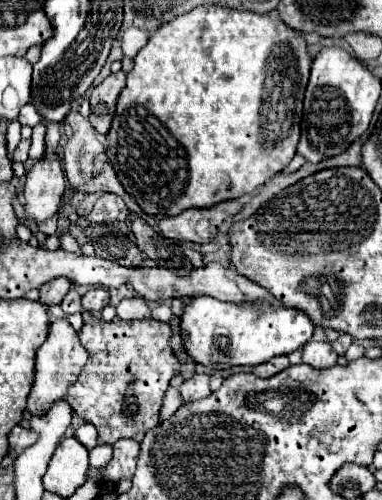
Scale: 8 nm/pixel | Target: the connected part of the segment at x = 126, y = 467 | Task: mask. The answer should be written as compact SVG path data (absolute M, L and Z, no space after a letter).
M121 439L115 443L115 453L105 469L89 469L91 479L131 479L135 473L139 455L139 443L133 439Z

